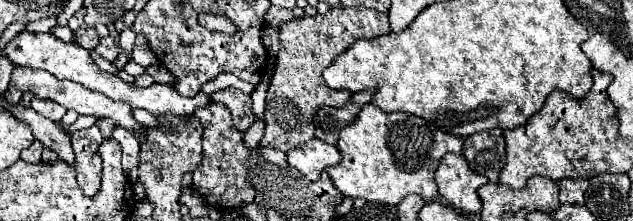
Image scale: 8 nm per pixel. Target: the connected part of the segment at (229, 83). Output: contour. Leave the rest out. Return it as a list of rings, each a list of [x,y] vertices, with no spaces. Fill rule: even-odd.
[[[220,73],[218,77],[214,77],[214,81],[206,83],[206,85],[204,85],[200,91],[202,91],[204,95],[210,95],[210,93],[220,91],[220,89],[226,89],[226,87],[236,87],[236,89],[240,89],[240,85],[242,85],[242,81],[240,81],[240,79],[236,79],[234,75]]]

